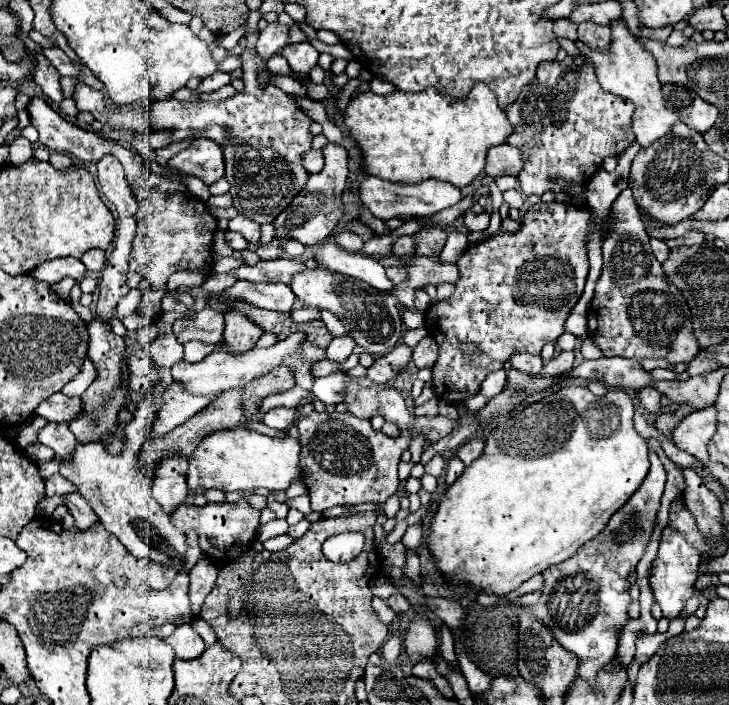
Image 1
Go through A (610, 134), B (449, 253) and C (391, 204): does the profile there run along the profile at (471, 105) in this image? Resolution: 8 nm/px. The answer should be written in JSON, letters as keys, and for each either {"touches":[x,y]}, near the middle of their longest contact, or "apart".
{"A":{"touches":[511,125]},"B":"apart","C":{"touches":[415,182]}}

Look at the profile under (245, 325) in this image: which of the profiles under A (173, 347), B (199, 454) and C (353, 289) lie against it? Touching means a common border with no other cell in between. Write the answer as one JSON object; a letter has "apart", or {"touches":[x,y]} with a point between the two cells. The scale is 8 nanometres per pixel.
{"A":"apart","B":"apart","C":"apart"}

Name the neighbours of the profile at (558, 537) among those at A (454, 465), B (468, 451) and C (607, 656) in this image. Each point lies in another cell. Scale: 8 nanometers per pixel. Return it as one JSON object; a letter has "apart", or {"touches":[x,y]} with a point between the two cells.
{"A":{"touches":[457,478]},"B":{"touches":[479,456]},"C":{"touches":[607,520]}}

